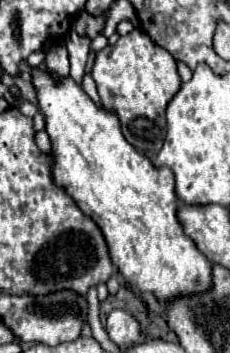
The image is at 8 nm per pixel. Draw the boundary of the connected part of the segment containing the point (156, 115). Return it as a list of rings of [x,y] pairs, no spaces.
[[[135,28],[133,32],[121,36],[113,46],[105,46],[103,50],[99,50],[95,54],[95,64],[91,68],[91,76],[97,84],[101,104],[119,116],[123,136],[127,138],[127,142],[133,144],[139,152],[149,152],[149,150],[159,152],[159,148],[163,146],[165,134],[167,134],[165,108],[181,86],[175,58],[165,48],[159,48],[159,44],[155,44],[141,28]]]

